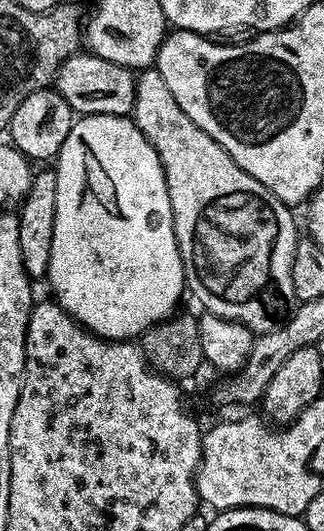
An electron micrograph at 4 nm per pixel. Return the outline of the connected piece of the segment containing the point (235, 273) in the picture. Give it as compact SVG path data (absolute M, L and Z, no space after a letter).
M144 69L136 75L136 100L132 106L133 121L142 129L146 141L154 145L162 161L166 177L166 189L170 193L170 209L174 217L174 233L180 256L184 262L184 278L187 290L204 306L209 315L232 319L263 333L277 326L289 314L294 303L292 266L294 249L298 242L296 223L292 220L293 208L282 202L262 181L254 181L246 169L242 169L202 128L194 125L190 117L174 101L174 93L162 81L154 69Z

